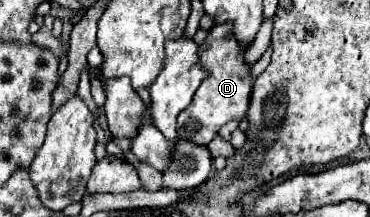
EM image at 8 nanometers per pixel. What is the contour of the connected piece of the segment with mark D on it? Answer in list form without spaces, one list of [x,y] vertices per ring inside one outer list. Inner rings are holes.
[[[230,23],[214,25],[208,31],[206,41],[198,49],[198,61],[202,69],[208,71],[208,77],[202,81],[192,103],[178,115],[178,135],[192,139],[194,143],[208,145],[216,137],[222,125],[226,125],[232,119],[246,117],[250,105],[252,77],[250,77],[250,67],[244,63],[242,45],[232,37]]]

